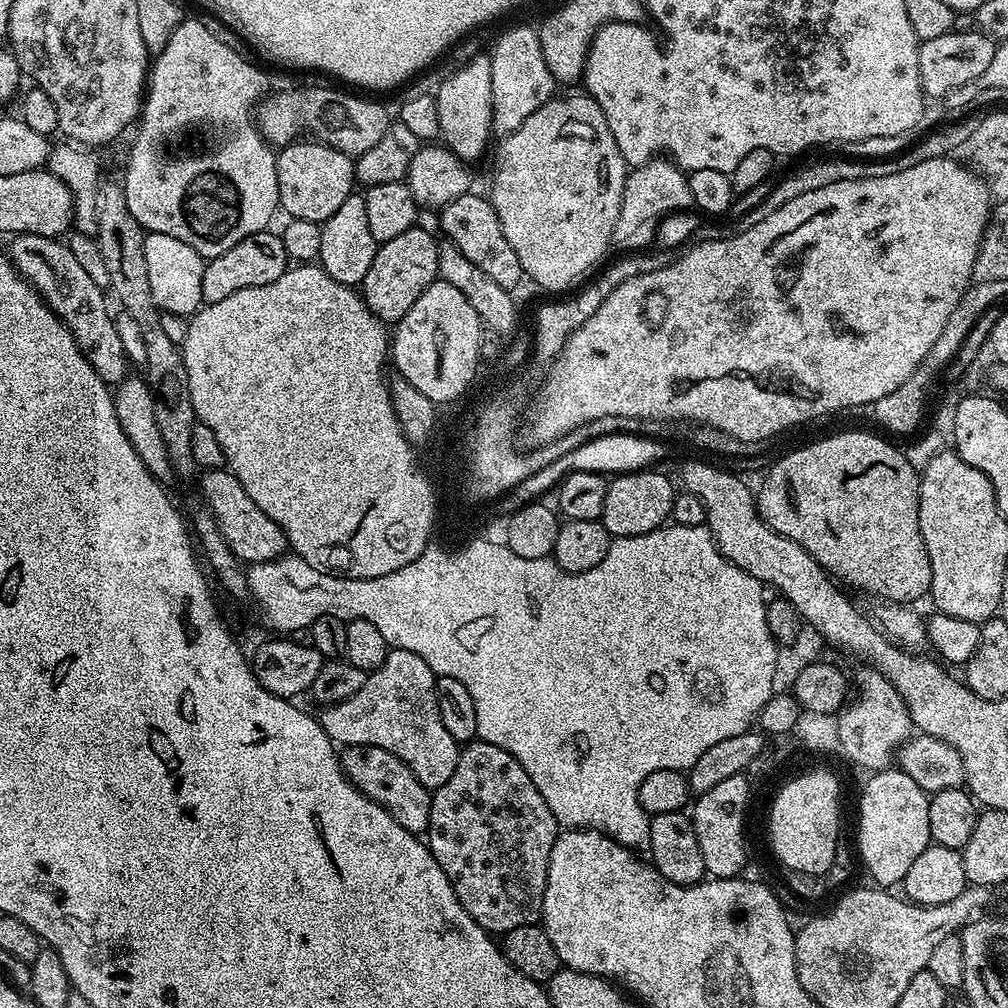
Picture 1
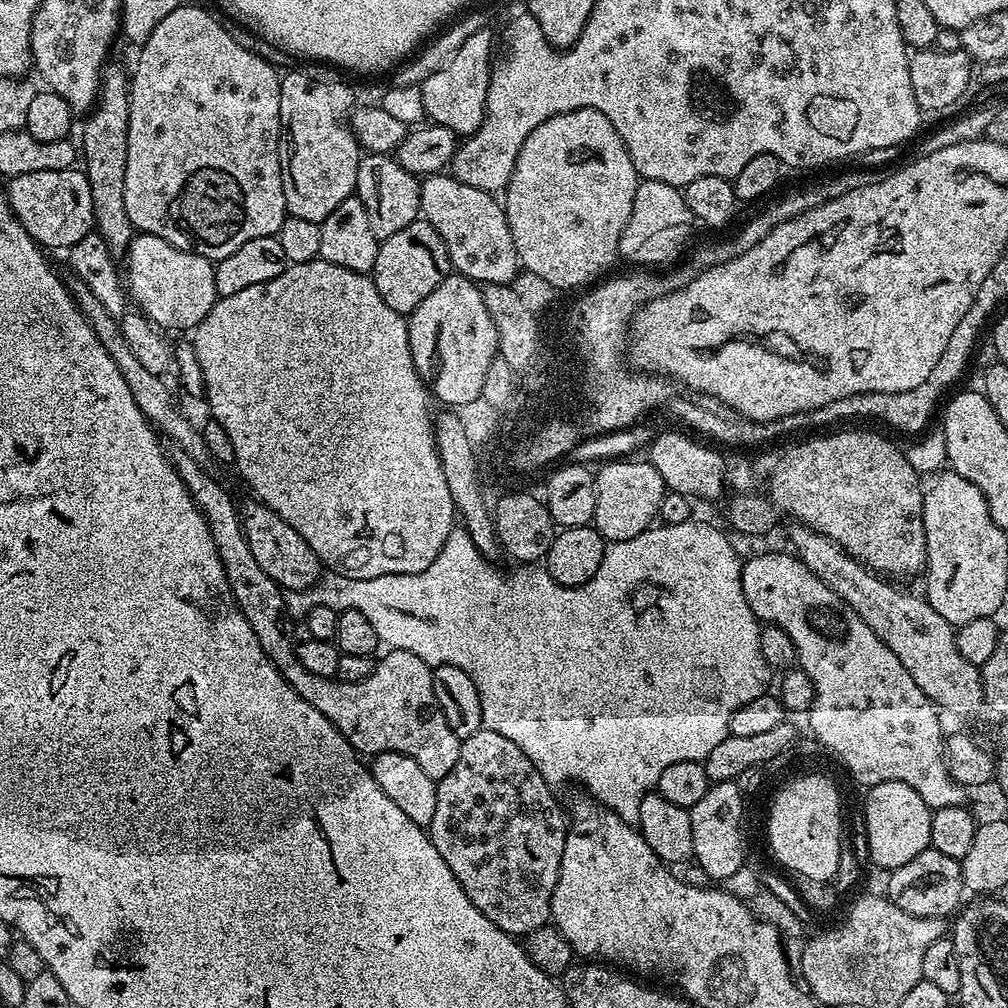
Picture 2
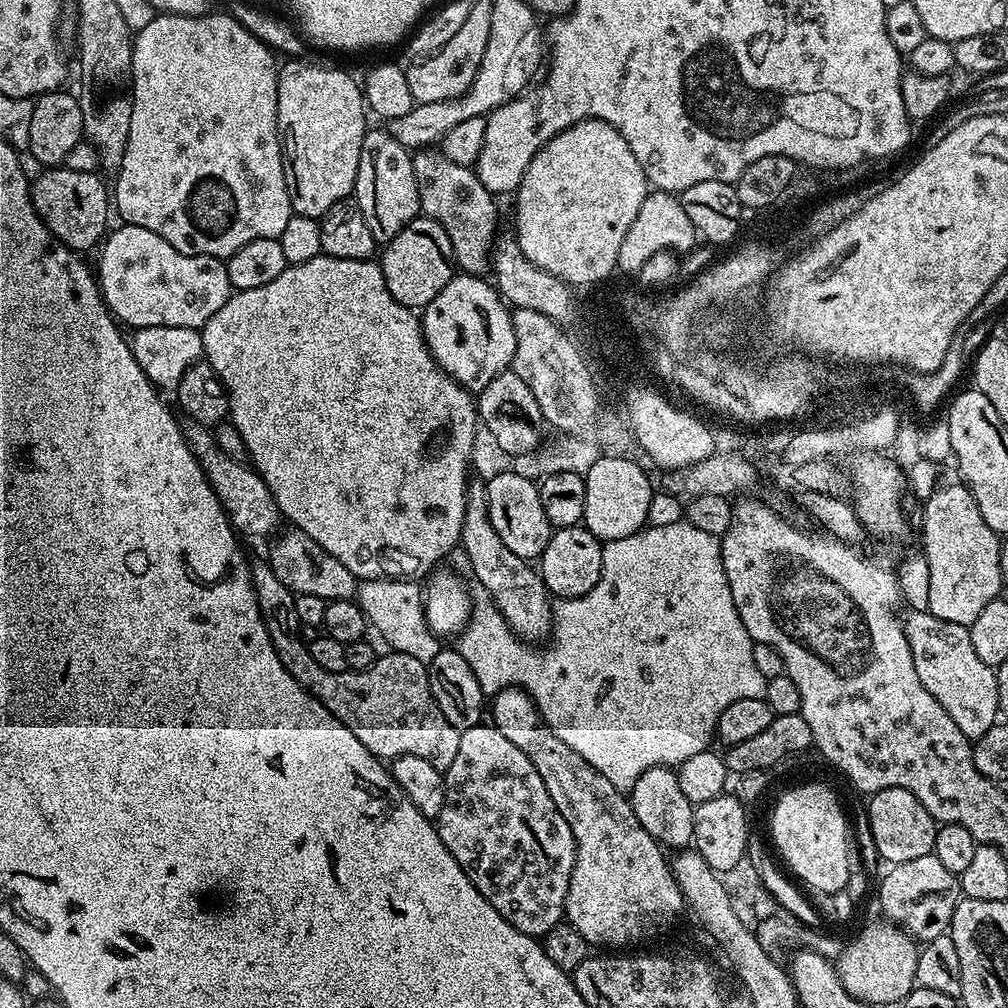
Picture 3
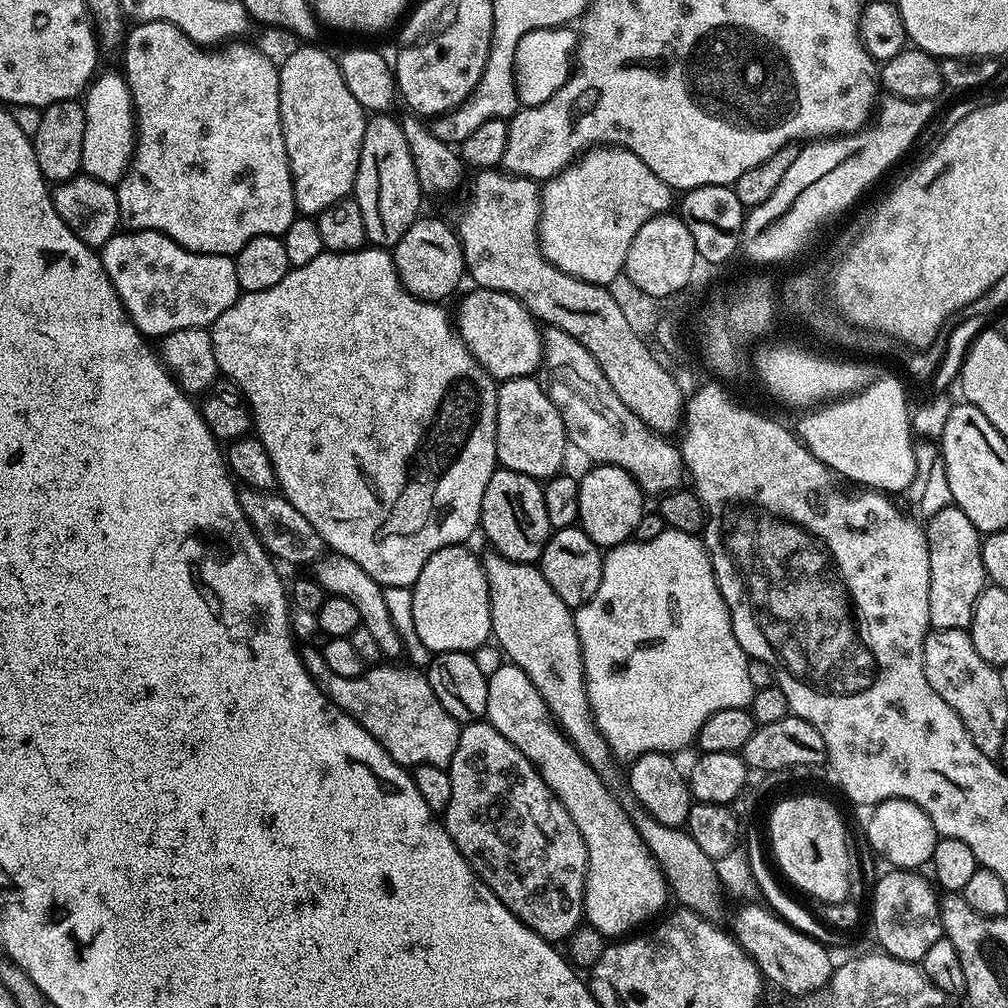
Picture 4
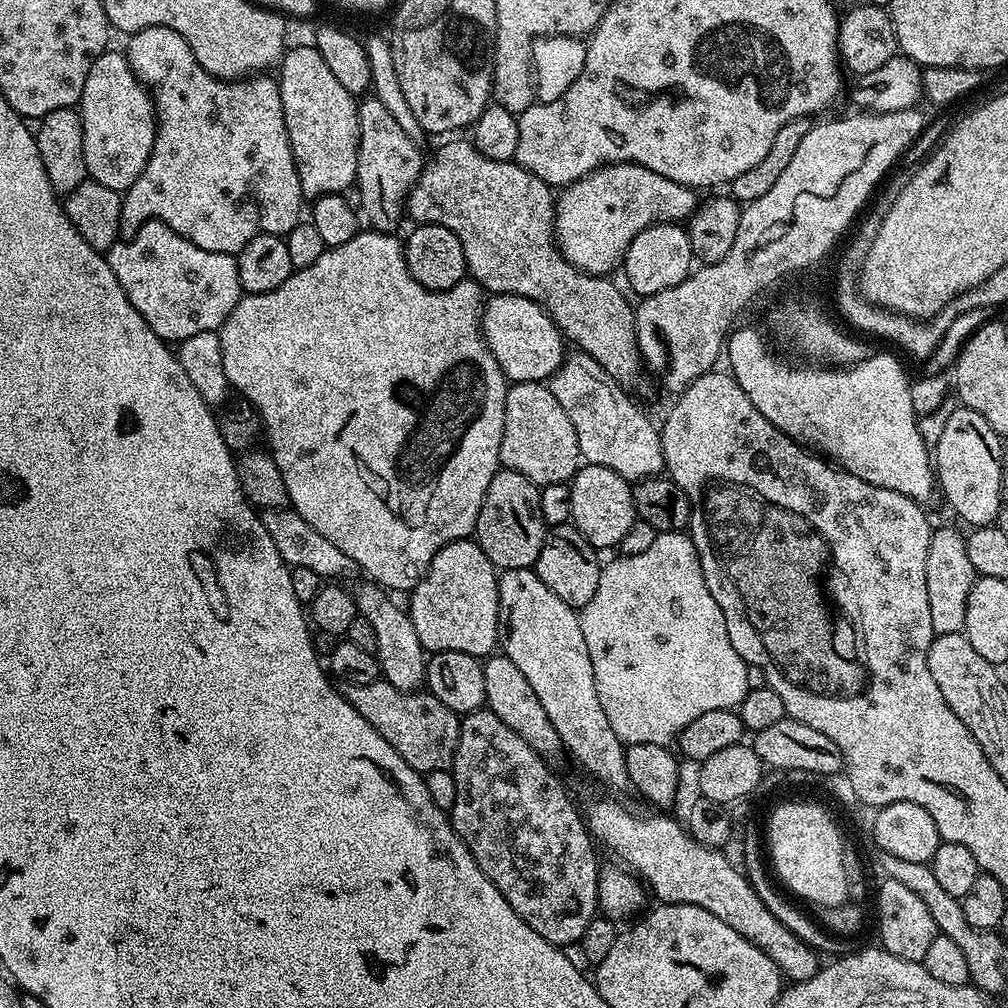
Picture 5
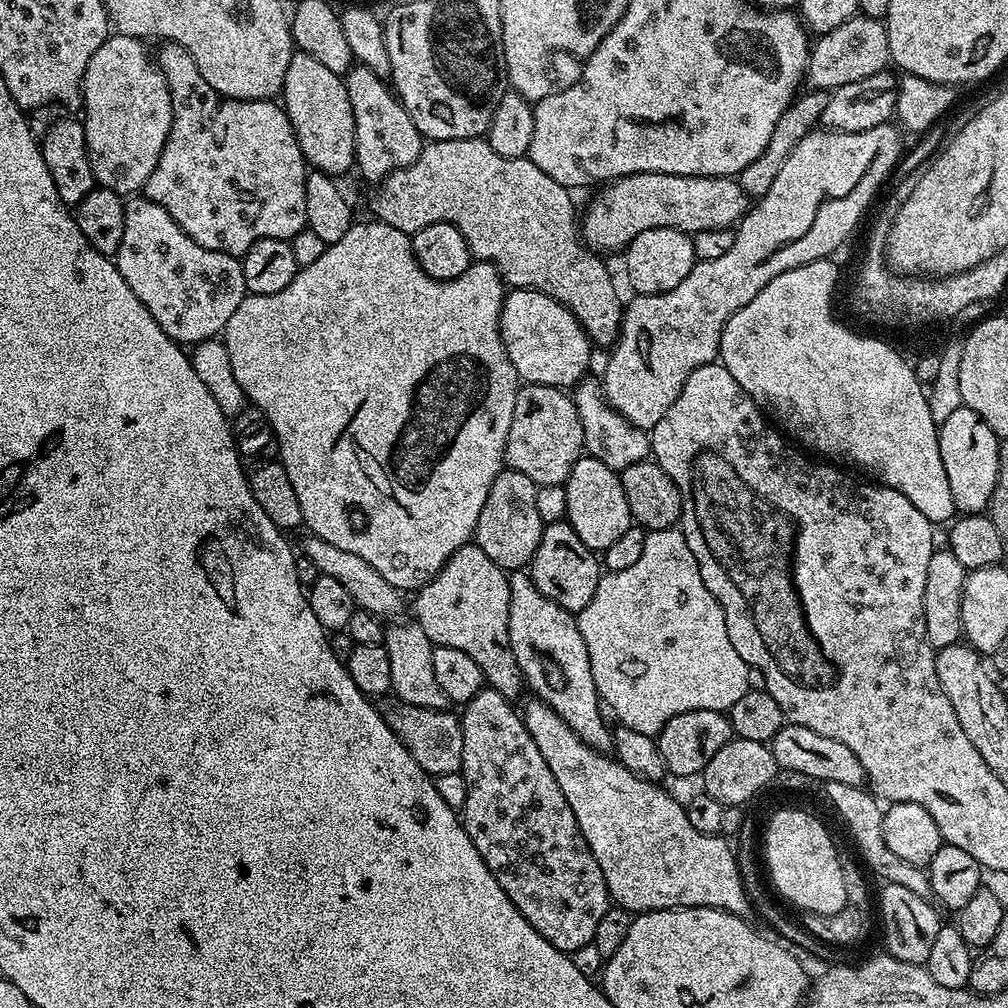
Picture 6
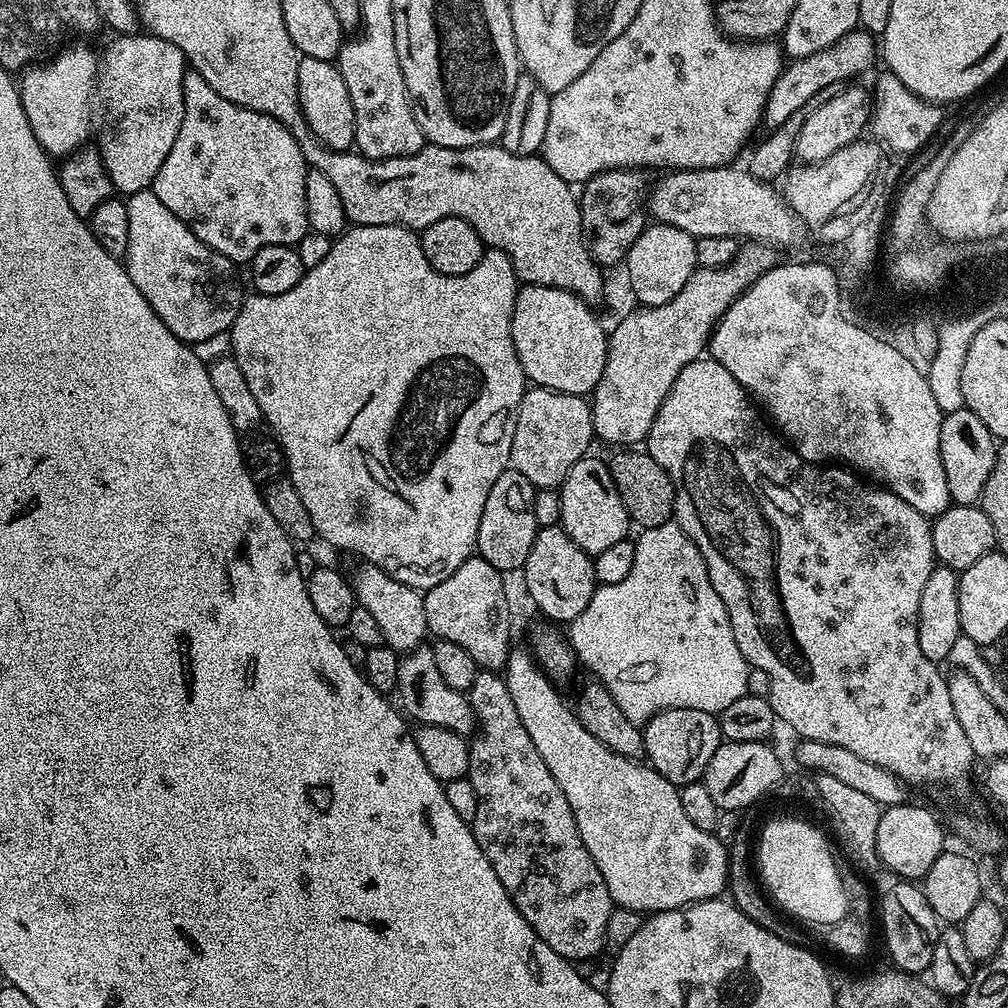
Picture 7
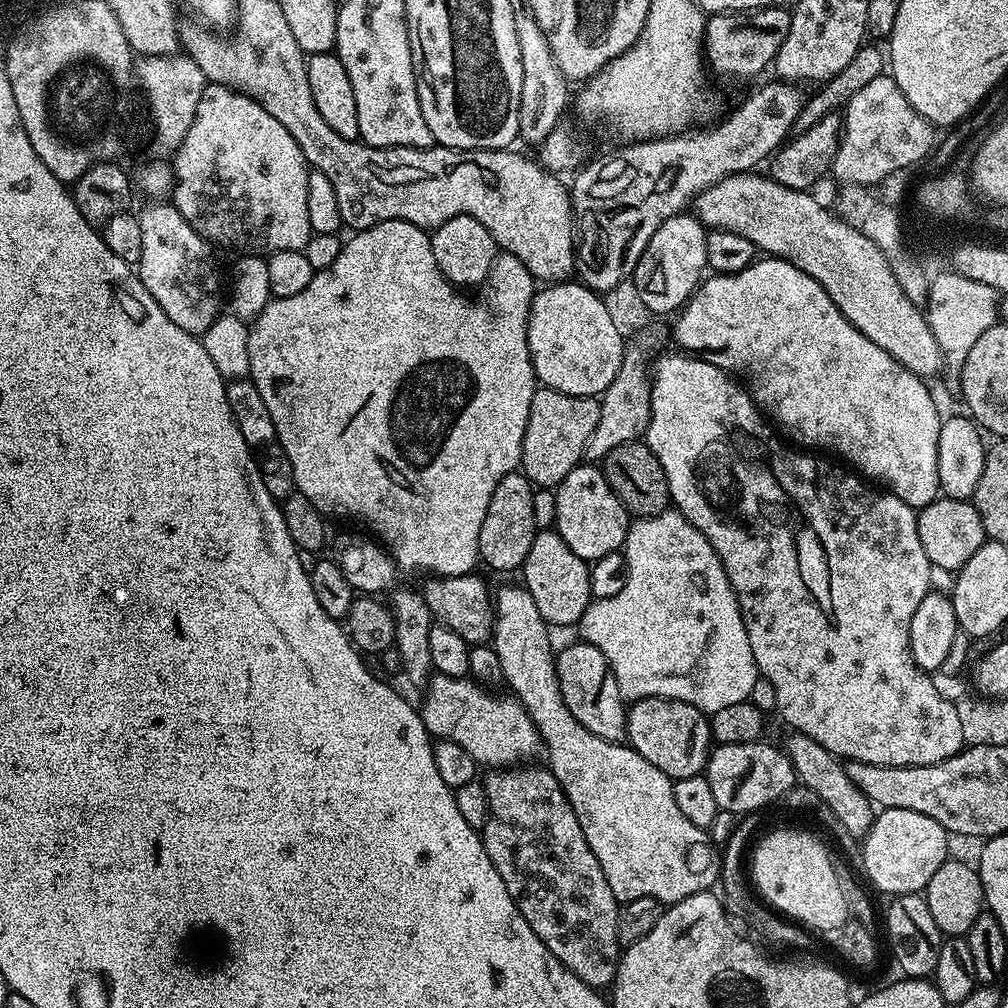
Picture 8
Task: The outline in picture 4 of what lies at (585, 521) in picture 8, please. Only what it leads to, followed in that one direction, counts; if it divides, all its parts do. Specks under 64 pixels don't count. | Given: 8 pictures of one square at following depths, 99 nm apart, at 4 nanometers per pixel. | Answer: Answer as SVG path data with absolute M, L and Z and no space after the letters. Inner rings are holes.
M598 464L589 469L585 476L579 477L578 524L601 550L607 550L635 537L638 522L646 511L646 496L640 491L635 478L618 466Z

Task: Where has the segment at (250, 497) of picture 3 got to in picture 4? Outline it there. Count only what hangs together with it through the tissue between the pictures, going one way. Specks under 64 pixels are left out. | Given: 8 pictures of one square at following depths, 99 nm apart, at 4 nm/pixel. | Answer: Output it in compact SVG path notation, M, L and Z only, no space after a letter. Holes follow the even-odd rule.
M247 486L241 487L238 492L242 514L250 522L250 526L256 532L261 546L268 552L269 556L277 561L285 560L288 564L305 564L318 560L325 551L326 545L324 539L290 506L290 502L281 496L279 491L273 490L263 492L257 488Z

